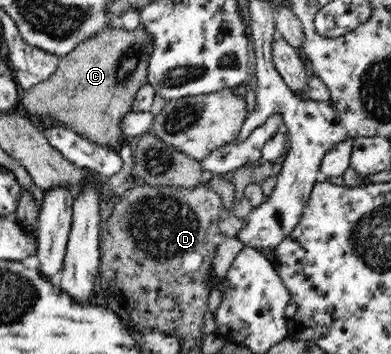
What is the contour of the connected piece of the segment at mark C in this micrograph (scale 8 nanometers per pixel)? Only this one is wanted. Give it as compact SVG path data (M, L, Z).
M120 23L91 37L61 56L56 71L47 80L25 91L19 109L38 114L48 124L61 124L93 144L118 150L127 141L119 124L132 110L141 85L148 83L153 39L142 24L135 30L125 30Z

